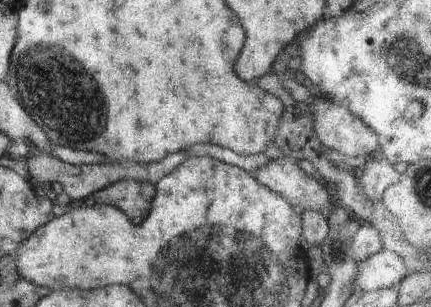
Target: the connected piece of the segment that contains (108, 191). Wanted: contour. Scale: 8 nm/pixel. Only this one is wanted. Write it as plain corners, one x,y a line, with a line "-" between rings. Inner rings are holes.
120,180
84,199
85,206
110,204
121,209
134,225
140,225
152,211
156,185

